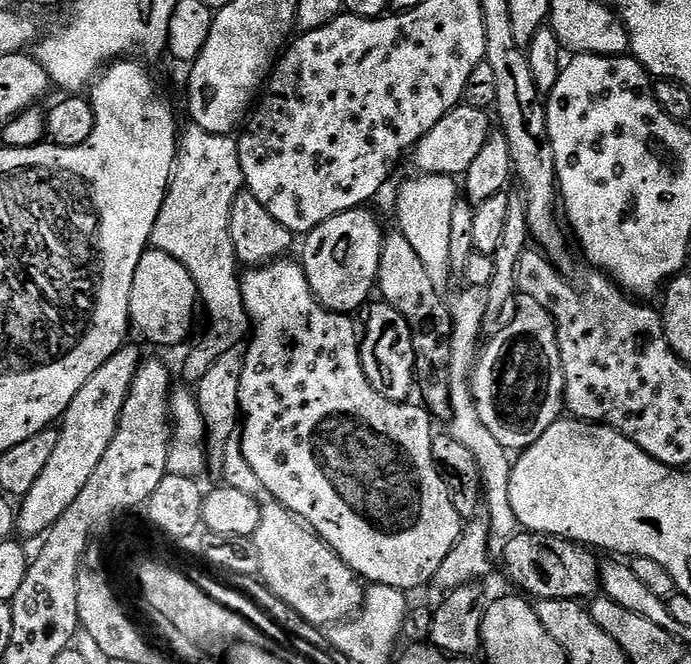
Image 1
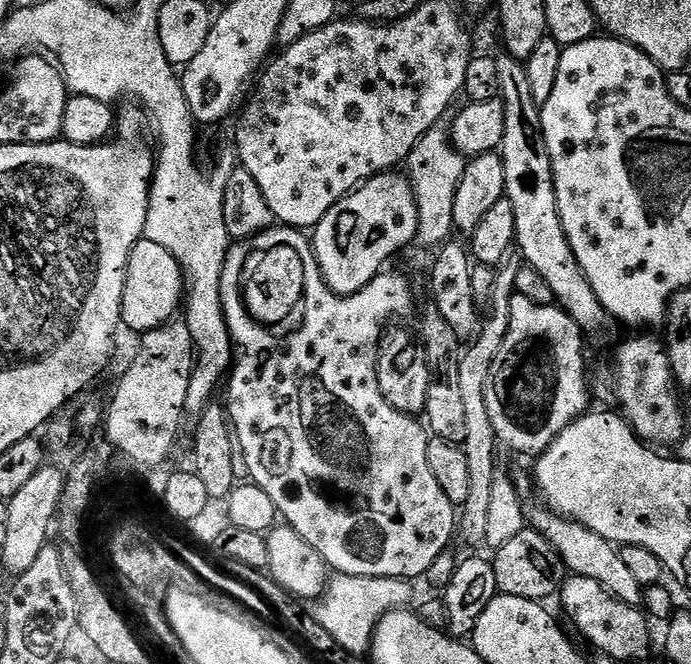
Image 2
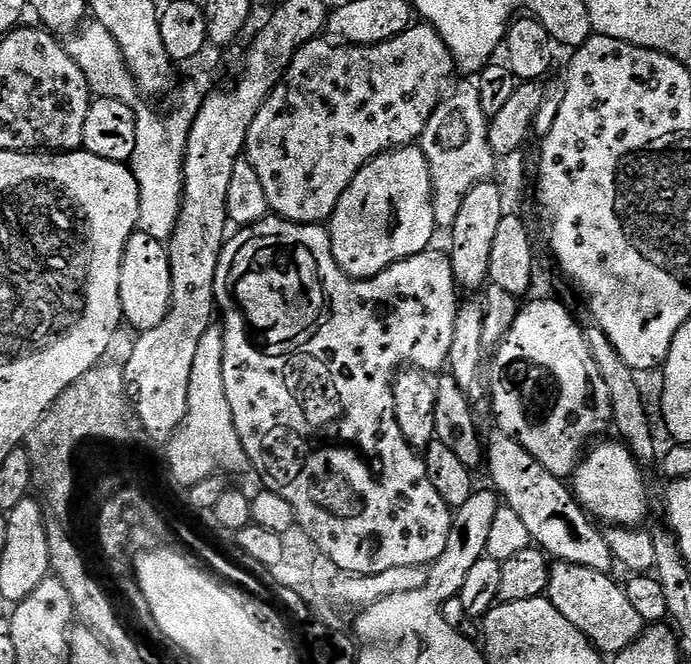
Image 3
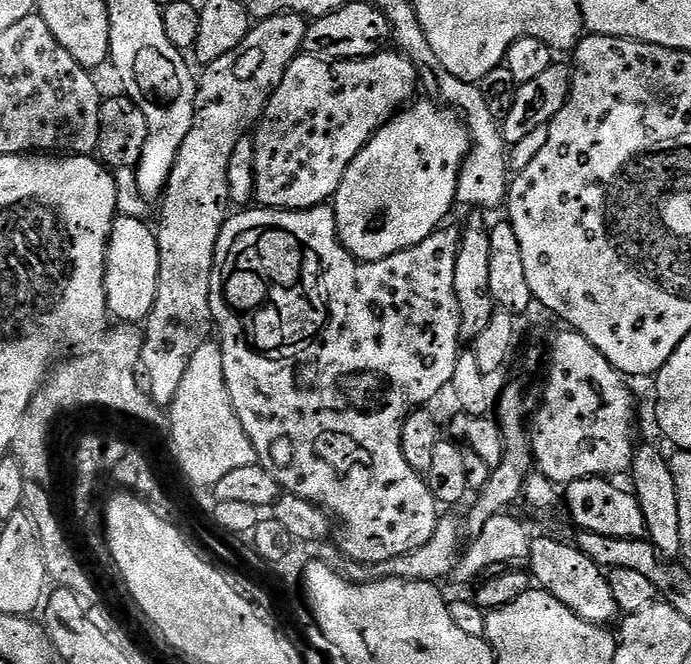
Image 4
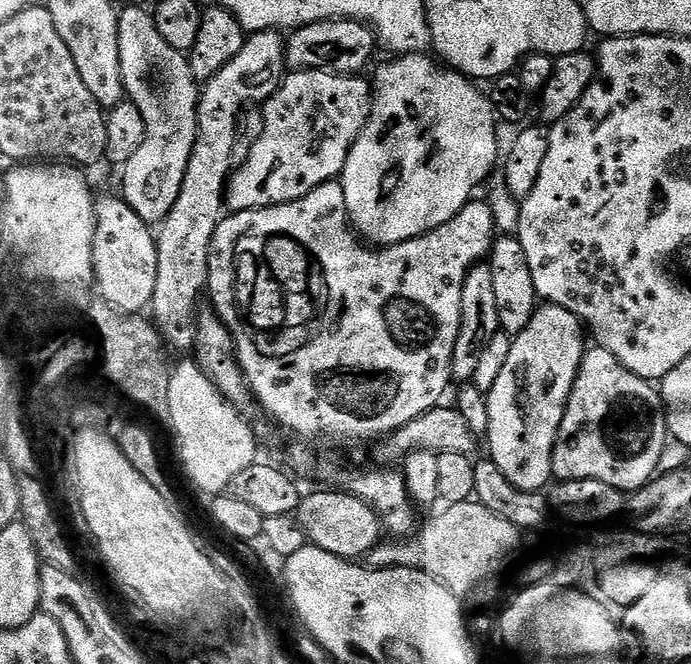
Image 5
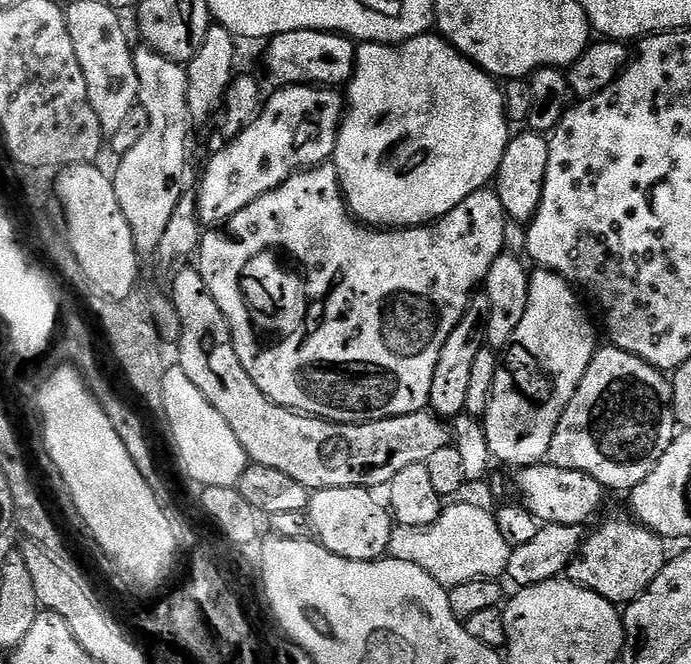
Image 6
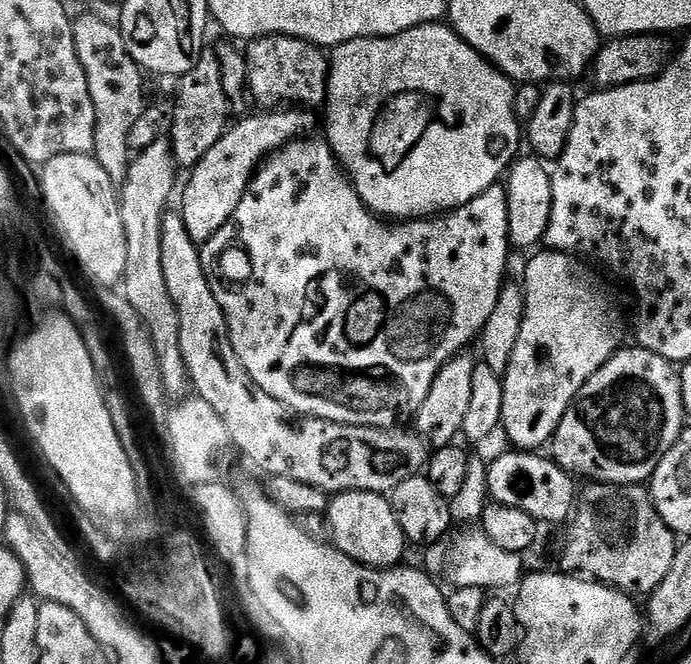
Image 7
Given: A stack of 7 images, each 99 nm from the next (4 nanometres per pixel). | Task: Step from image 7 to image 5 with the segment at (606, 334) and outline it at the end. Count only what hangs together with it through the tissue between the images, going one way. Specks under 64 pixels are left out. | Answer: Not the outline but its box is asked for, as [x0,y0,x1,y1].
[486,303,586,491]

